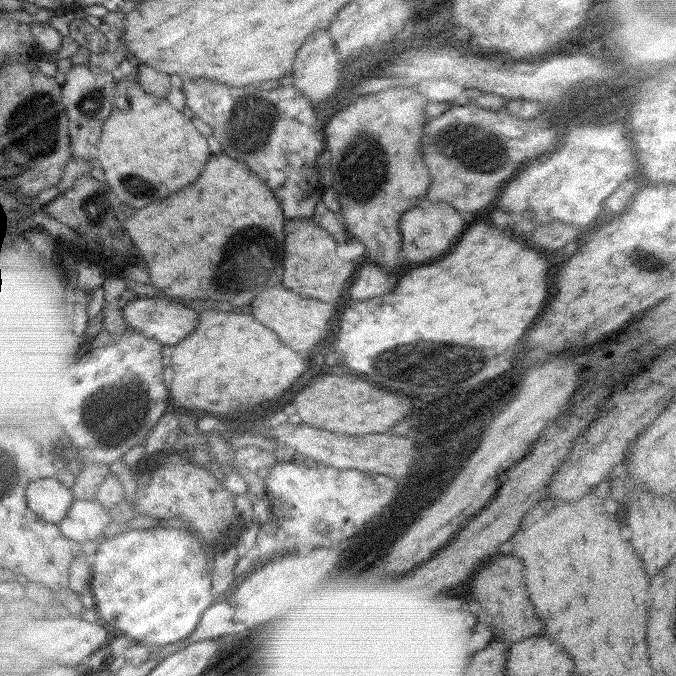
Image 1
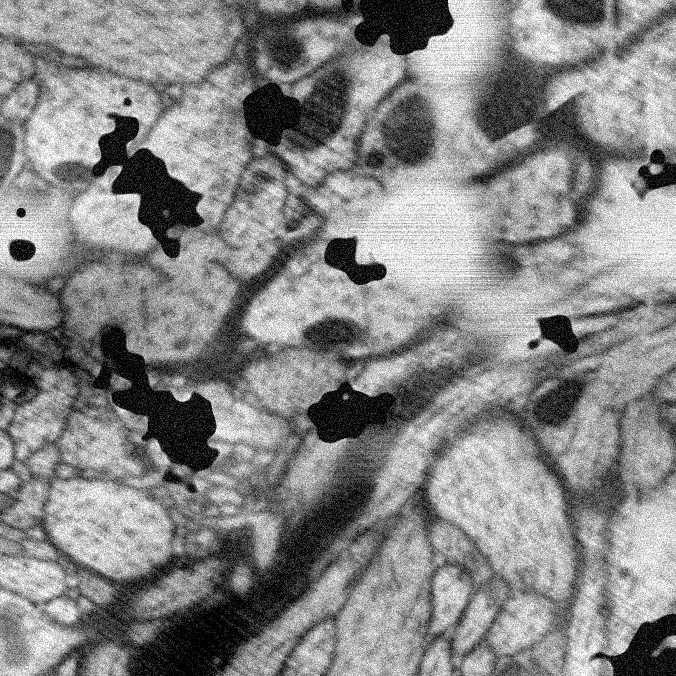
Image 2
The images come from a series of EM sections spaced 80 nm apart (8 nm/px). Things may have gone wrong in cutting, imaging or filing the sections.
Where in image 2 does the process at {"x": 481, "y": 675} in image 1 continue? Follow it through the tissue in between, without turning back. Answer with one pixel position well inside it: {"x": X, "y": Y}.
{"x": 474, "y": 628}

